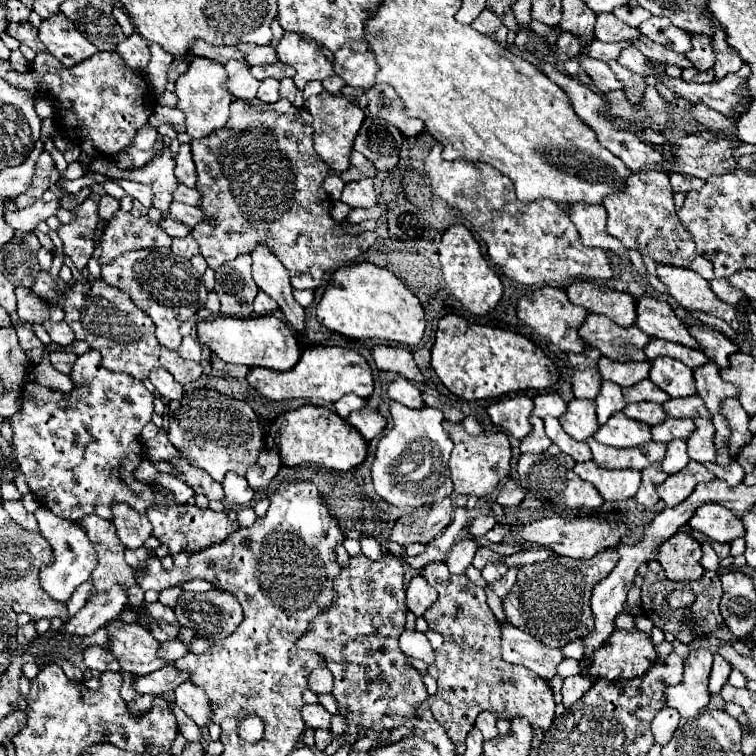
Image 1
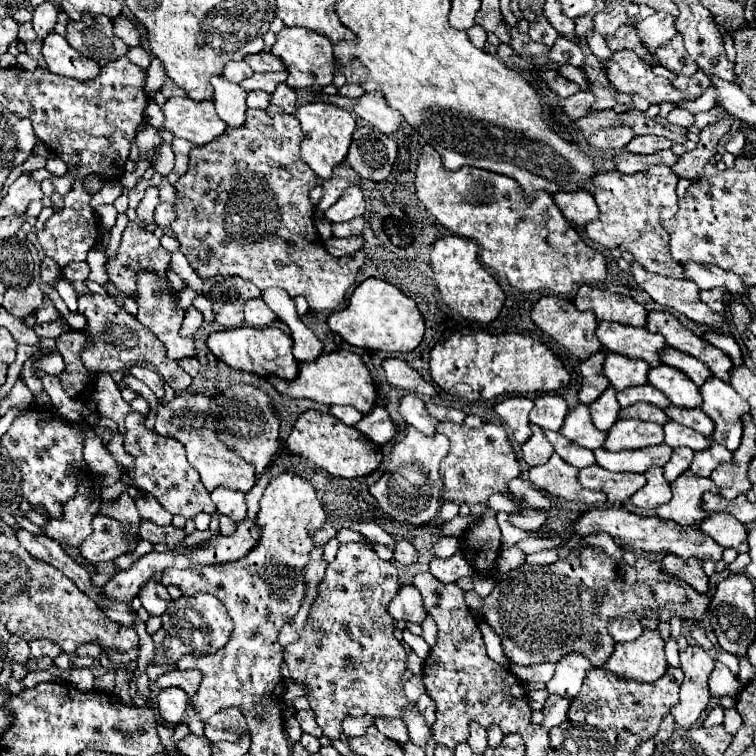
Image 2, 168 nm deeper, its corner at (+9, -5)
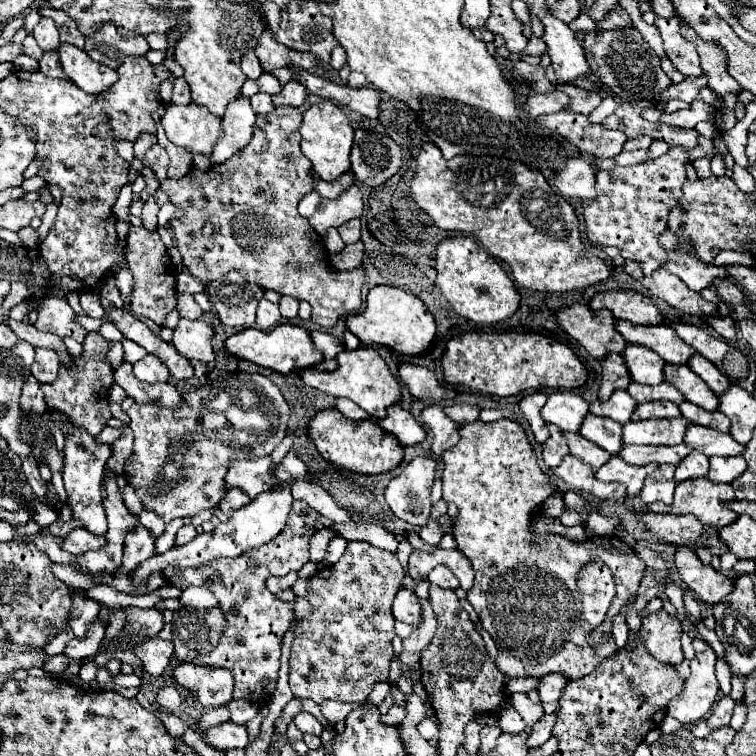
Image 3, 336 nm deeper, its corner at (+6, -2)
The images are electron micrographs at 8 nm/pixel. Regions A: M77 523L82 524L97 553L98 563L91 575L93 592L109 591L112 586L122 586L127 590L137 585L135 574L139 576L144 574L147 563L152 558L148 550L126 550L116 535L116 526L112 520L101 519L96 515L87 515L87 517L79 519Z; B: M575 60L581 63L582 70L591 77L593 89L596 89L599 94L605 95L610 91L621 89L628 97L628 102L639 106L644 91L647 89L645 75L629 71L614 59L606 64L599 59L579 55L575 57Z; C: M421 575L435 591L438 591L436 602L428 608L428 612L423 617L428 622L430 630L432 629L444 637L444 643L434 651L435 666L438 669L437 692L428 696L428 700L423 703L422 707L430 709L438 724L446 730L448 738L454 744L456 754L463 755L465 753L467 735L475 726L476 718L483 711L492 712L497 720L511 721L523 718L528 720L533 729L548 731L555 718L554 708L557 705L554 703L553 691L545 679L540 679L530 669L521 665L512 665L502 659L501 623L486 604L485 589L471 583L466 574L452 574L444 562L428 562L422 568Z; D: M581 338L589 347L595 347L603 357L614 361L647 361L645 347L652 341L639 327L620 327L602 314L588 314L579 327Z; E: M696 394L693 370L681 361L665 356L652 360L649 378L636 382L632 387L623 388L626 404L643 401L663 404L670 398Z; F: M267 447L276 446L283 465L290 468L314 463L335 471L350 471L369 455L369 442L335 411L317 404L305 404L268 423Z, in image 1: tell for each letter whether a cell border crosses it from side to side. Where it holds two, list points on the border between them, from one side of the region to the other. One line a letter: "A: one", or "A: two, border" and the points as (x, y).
A: two, border (127, 550), (124, 553), (124, 559), (136, 573)
B: two, border (607, 64), (622, 84), (621, 89)
C: one
D: one
E: two, border (649, 377), (660, 387), (671, 397)
F: one

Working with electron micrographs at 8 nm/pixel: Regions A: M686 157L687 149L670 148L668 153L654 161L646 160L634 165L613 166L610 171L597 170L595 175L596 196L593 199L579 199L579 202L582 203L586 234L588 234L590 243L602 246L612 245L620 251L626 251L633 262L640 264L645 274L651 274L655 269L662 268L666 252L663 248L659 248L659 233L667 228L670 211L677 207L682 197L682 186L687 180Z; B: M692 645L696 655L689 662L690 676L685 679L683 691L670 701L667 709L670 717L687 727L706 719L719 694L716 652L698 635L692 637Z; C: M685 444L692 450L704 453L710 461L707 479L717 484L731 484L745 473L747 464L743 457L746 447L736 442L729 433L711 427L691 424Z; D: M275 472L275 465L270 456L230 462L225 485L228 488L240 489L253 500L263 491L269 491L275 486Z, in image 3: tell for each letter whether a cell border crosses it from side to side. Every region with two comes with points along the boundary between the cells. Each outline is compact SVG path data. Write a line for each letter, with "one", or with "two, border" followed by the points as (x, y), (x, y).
A: one
B: one
C: two, border (742, 456), (714, 455), (708, 457)
D: one

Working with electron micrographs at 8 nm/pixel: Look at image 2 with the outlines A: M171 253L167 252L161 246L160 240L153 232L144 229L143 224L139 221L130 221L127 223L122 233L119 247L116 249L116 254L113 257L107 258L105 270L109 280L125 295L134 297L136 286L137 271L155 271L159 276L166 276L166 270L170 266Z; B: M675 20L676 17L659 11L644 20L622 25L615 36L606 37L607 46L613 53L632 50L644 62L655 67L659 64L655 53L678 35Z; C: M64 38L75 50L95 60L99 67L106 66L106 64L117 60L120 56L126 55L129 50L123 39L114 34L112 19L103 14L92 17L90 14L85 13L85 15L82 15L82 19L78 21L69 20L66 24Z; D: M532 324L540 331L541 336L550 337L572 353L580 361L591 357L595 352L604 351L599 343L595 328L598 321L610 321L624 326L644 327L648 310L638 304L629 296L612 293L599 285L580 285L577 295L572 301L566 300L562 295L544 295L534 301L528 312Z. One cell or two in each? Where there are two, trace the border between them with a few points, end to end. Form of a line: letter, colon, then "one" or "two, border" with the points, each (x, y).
A: one
B: two, border (633, 23), (642, 45), (654, 55)
C: one
D: two, border (572, 301), (580, 310), (590, 309), (597, 321)

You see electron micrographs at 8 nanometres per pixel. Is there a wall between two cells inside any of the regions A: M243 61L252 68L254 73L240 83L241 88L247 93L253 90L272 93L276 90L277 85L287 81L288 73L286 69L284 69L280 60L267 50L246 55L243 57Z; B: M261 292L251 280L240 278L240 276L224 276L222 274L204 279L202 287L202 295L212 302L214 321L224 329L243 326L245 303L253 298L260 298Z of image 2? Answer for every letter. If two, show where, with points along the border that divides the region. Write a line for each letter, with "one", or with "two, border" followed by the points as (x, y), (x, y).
A: two, border (283, 69), (268, 71), (254, 73)
B: one

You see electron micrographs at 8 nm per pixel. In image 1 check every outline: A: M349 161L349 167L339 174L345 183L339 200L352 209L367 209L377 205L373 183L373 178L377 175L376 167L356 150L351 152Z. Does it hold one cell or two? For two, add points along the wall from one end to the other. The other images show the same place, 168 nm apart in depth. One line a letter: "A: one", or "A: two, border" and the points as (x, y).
A: two, border (372, 178), (366, 177), (345, 183)

